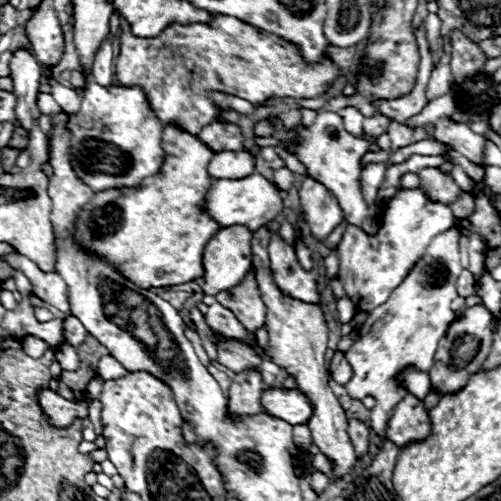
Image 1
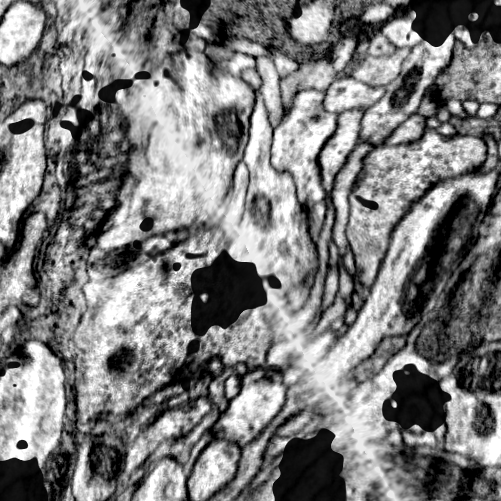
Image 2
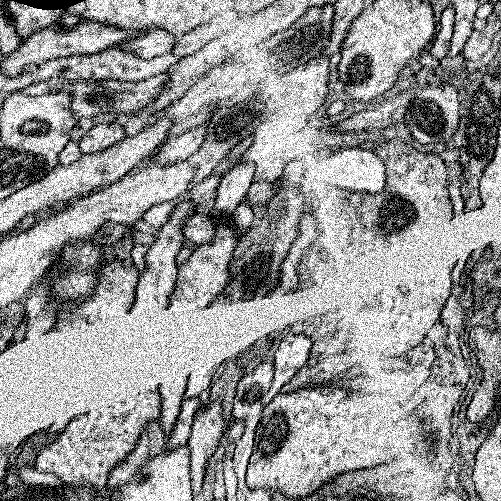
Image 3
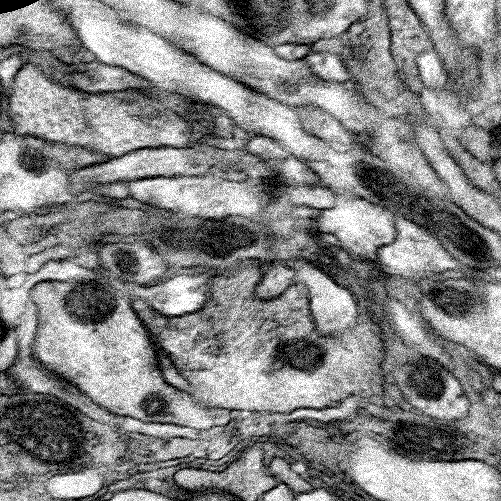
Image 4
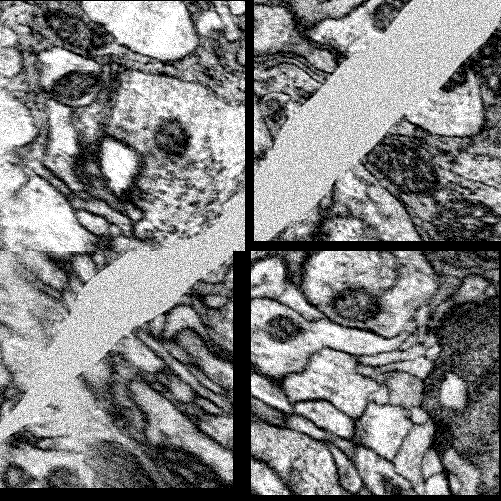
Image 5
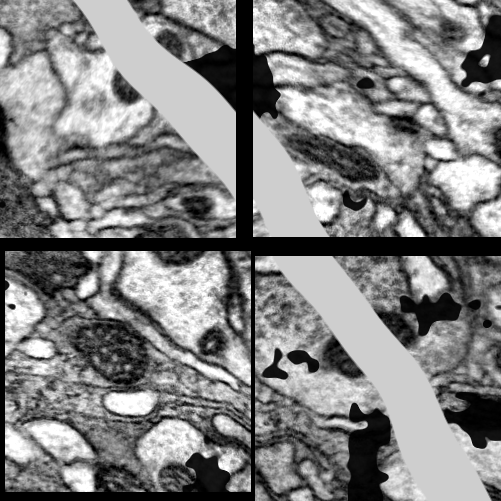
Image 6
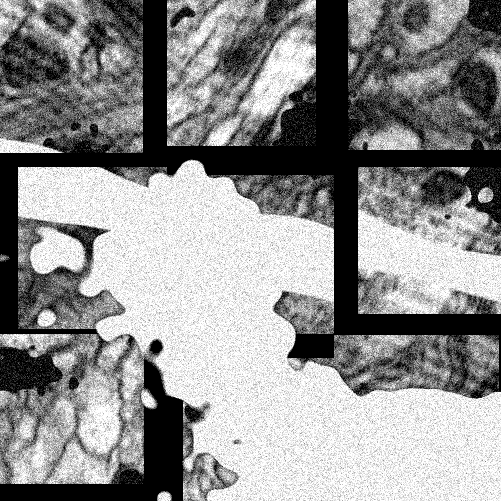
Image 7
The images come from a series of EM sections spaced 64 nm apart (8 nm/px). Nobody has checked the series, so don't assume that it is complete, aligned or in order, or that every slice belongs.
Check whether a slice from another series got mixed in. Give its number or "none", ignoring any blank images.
1

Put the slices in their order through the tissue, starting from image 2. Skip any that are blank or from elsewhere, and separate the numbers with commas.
2, 5, 7, 3, 4, 6

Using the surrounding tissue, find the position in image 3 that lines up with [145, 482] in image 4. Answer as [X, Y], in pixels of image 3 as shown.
[468, 450]

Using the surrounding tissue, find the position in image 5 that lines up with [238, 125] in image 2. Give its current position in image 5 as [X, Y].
[363, 316]

